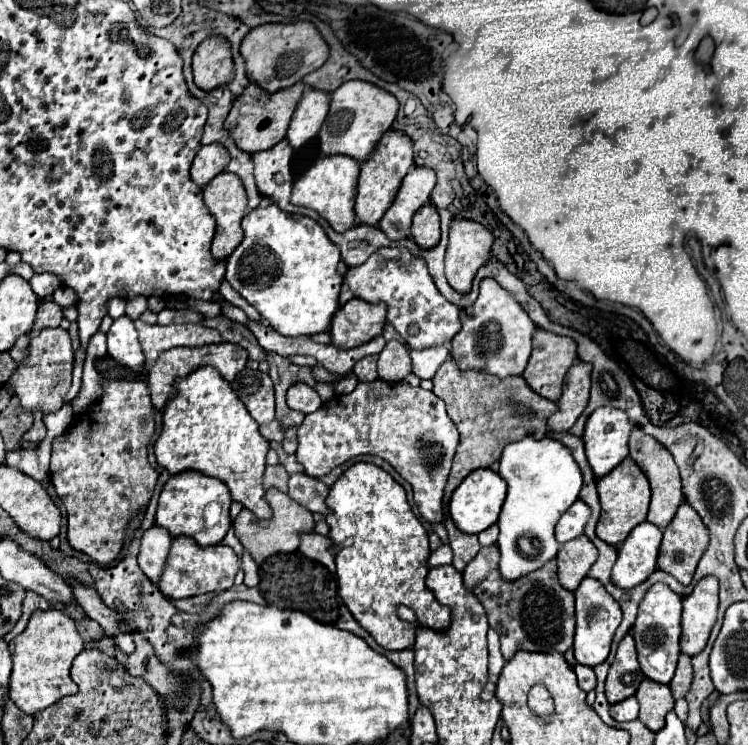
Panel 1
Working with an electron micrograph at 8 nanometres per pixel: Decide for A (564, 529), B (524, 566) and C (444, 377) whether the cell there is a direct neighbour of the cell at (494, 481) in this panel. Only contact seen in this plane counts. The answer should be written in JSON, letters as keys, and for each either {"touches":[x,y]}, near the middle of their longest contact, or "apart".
{"A":"apart","B":{"touches":[505,495]},"C":{"touches":[463,479]}}

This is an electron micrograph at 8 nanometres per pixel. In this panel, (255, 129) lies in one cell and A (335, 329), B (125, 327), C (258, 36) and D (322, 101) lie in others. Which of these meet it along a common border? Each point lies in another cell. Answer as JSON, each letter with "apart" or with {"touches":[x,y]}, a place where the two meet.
{"A":"apart","B":"apart","C":{"touches":[276,90]},"D":{"touches":[293,112]}}

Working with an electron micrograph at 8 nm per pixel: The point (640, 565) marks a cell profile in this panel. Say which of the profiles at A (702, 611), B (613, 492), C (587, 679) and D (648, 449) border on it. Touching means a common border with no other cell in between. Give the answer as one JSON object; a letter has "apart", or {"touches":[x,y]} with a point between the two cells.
{"A":"apart","B":{"touches":[630,532]},"C":"apart","D":{"touches":[654,524]}}

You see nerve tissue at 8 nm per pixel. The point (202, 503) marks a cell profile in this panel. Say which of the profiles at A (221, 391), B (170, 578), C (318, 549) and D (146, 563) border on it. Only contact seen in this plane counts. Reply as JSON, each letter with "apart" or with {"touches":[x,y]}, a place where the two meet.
{"A":{"touches":[209,476]},"B":{"touches":[197,542]},"C":"apart","D":{"touches":[165,528]}}

